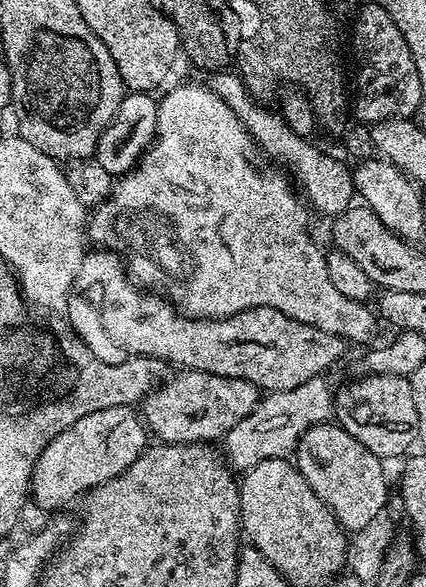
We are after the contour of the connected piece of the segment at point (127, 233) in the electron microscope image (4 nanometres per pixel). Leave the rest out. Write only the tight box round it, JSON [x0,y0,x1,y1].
[88,83,376,343]

